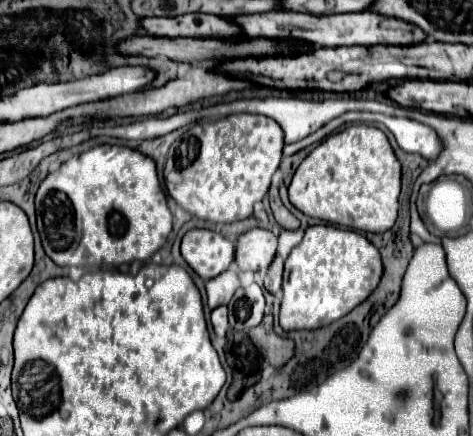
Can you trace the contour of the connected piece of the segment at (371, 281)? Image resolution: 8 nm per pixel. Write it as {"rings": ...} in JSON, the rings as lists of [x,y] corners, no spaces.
{"rings":[[[312,225],[284,263],[280,325],[284,331],[324,327],[364,301],[378,285],[382,261],[378,249],[360,233],[332,225]]]}

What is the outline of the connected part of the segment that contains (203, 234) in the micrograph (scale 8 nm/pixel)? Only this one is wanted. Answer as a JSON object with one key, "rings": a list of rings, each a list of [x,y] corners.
{"rings":[[[192,229],[182,237],[180,245],[184,261],[202,279],[212,279],[228,269],[234,259],[234,245],[216,231]]]}

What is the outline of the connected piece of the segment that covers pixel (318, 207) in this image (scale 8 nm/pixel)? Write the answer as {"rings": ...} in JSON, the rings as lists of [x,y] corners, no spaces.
{"rings":[[[350,125],[326,137],[296,169],[288,187],[290,203],[308,217],[356,231],[384,233],[398,215],[400,163],[386,135],[372,125]]]}

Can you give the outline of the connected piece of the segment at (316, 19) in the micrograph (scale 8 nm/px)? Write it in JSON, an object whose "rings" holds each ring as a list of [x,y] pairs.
{"rings":[[[272,11],[272,13],[254,13],[254,15],[236,15],[228,17],[228,21],[236,21],[244,35],[250,39],[266,37],[266,39],[302,39],[310,41],[318,47],[342,47],[342,45],[414,45],[426,39],[426,33],[412,23],[402,19],[384,17],[372,11],[358,13],[342,13],[342,15],[308,15],[294,11]]]}

